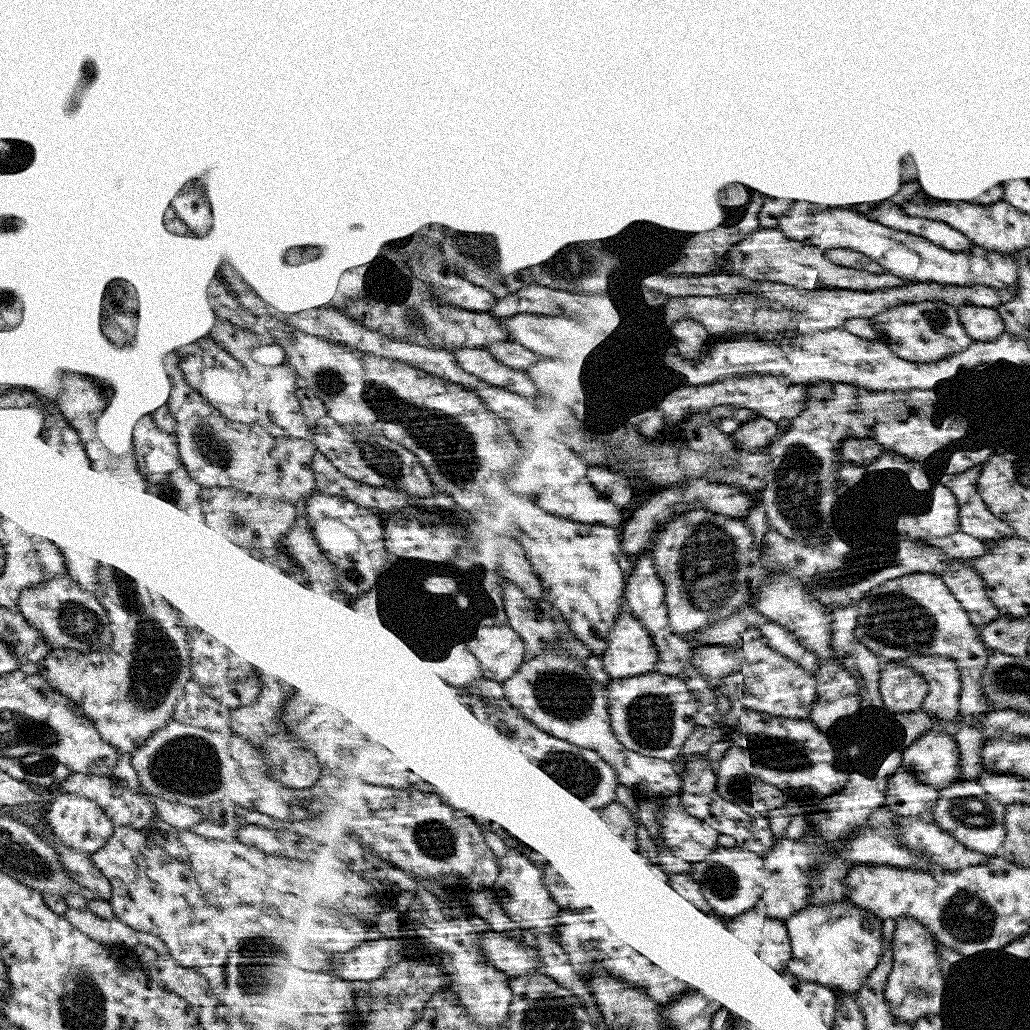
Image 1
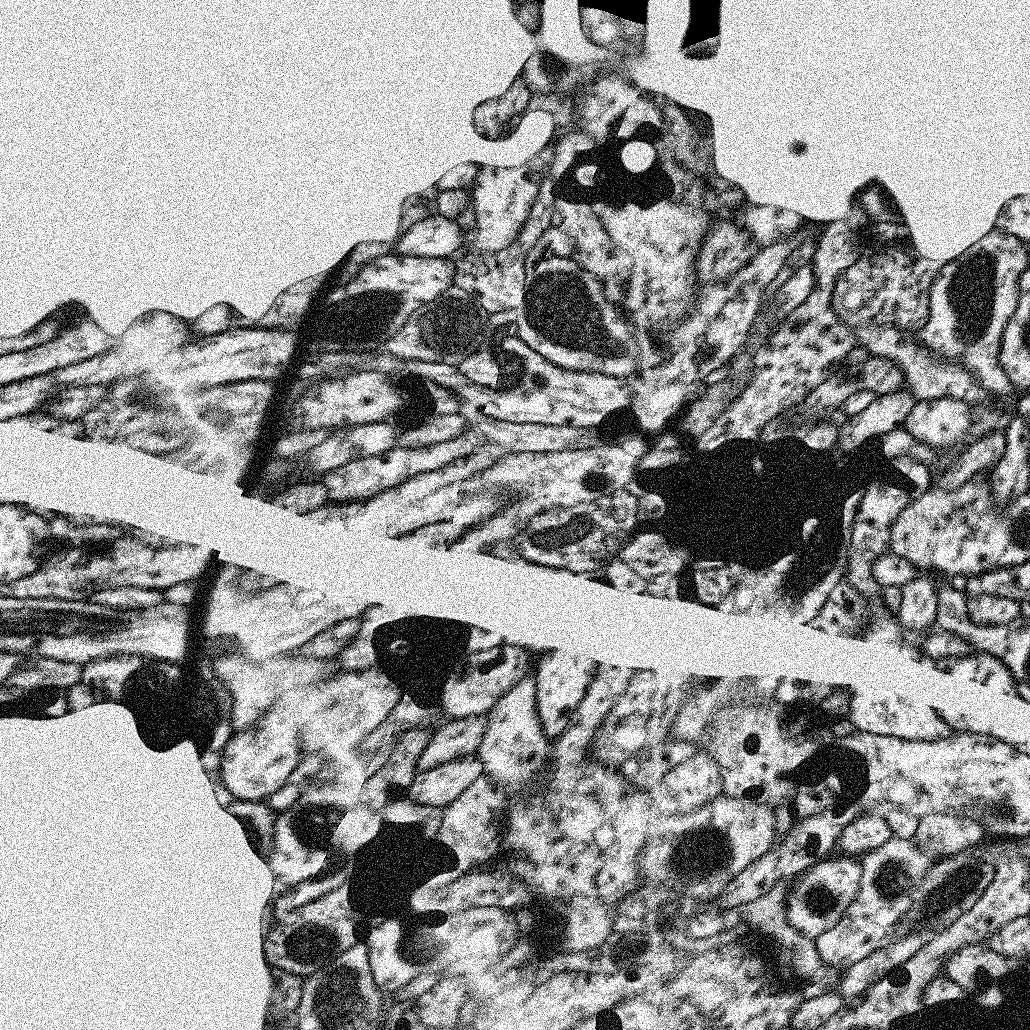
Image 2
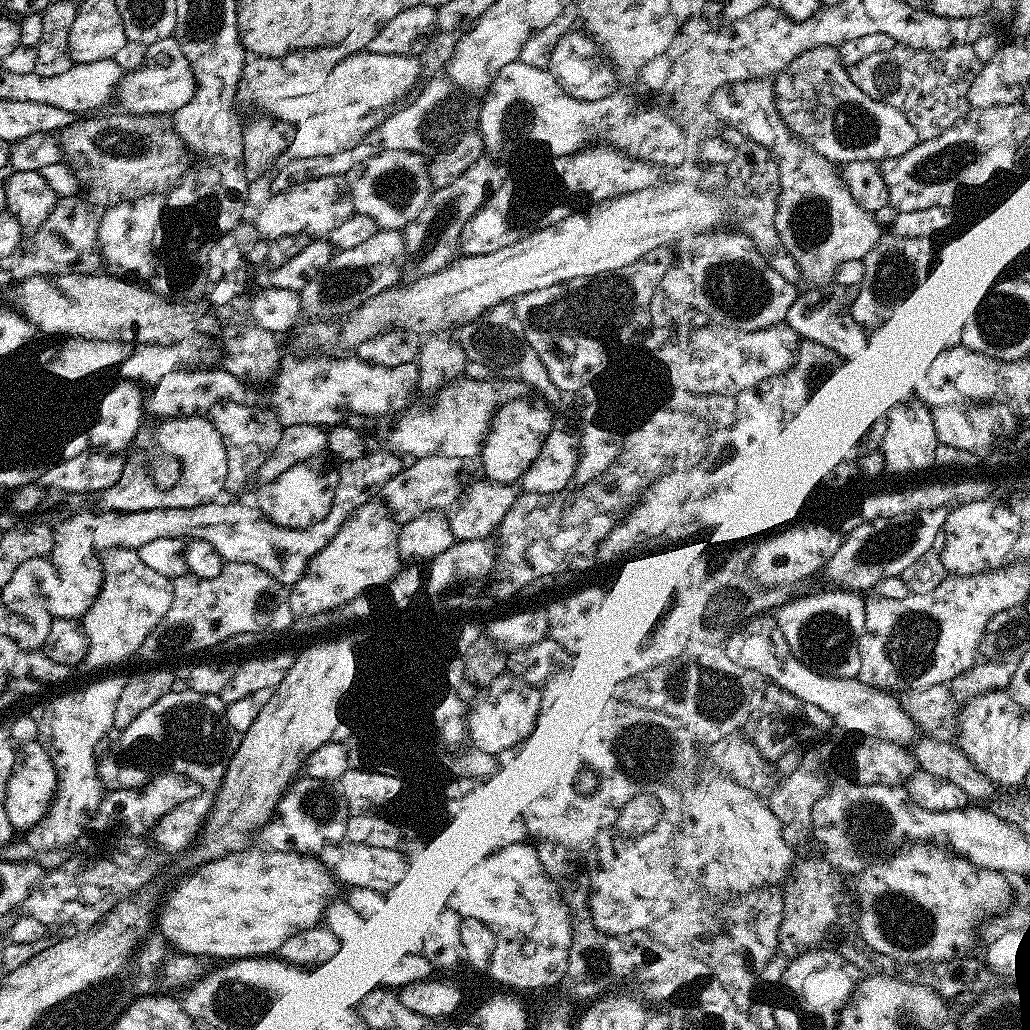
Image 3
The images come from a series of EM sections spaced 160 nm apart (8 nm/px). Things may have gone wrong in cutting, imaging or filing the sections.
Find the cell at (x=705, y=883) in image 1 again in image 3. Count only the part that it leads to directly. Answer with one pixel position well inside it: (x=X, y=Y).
(x=186, y=733)

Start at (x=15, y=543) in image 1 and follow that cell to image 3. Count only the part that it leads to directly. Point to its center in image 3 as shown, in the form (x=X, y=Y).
(x=894, y=283)

